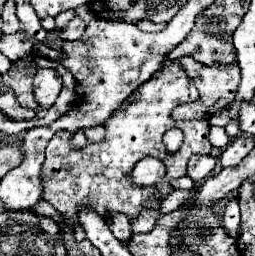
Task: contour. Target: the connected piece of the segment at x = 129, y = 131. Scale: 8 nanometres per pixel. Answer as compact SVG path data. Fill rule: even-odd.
M170 63L162 67L150 81L142 85L142 89L134 91L130 97L130 103L122 105L118 113L110 119L110 125L106 125L106 139L100 143L88 143L86 149L74 151L70 149L70 133L62 131L56 133L48 147L46 147L46 161L42 167L42 183L44 183L44 199L58 209L72 227L80 227L78 223L78 207L90 205L100 217L110 219L116 213L124 213L128 219L136 217L138 211L142 211L146 199L152 195L158 195L154 186L139 187L132 183L132 169L134 165L146 157L152 155L160 159L166 167L166 179L176 179L186 175L186 165L192 155L208 155L210 149L198 149L194 147L180 147L178 153L170 153L164 147L162 135L176 127L170 113L176 105L192 103L198 99L198 91L195 85L188 79L186 71L178 63Z

